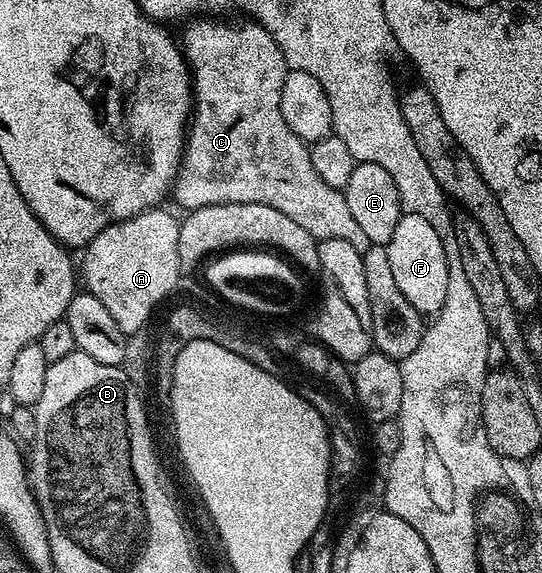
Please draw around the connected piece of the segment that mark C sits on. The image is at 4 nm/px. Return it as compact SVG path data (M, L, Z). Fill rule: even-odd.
M197 16L192 20L186 21L189 22L185 26L185 31L182 34L179 34L179 45L185 55L185 61L189 63L191 67L191 81L193 84L193 105L191 107L191 117L189 120L189 125L187 127L187 133L185 136L185 150L181 153L181 163L179 164L179 168L177 169L177 175L175 176L175 180L173 181L173 189L171 191L171 198L174 198L175 201L178 202L179 205L182 206L182 211L188 212L190 210L198 210L199 208L203 208L204 206L210 206L211 204L267 204L267 208L276 208L277 211L283 212L283 216L287 216L290 220L295 220L295 224L299 224L304 228L305 231L311 232L311 236L318 240L323 238L330 238L331 240L347 240L347 244L352 244L357 250L362 252L370 249L371 243L369 242L366 233L362 231L362 226L358 225L358 221L351 216L351 211L347 208L347 200L345 199L344 193L340 190L336 190L335 188L331 188L331 184L326 184L322 179L320 179L319 175L315 173L315 167L311 164L311 156L309 155L309 146L307 143L301 139L299 136L295 134L287 126L284 122L282 109L280 108L280 94L283 92L283 84L284 78L287 73L287 67L285 65L285 57L283 56L283 52L279 48L279 44L275 44L275 40L269 33L267 33L263 27L260 26L259 23L252 20L240 20L241 22L212 22L212 17L209 16Z

